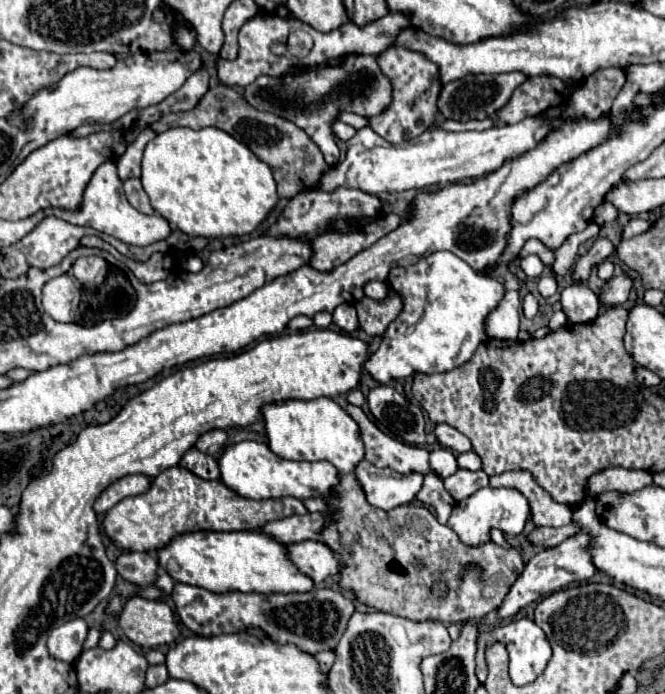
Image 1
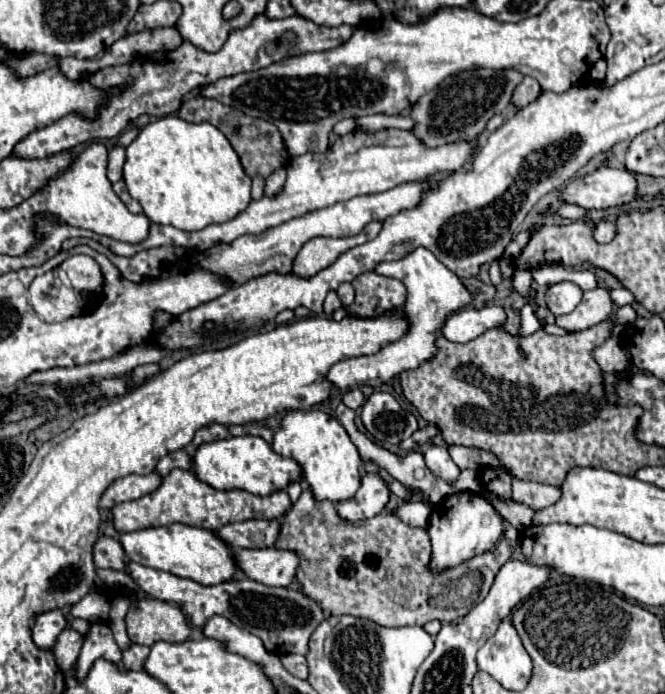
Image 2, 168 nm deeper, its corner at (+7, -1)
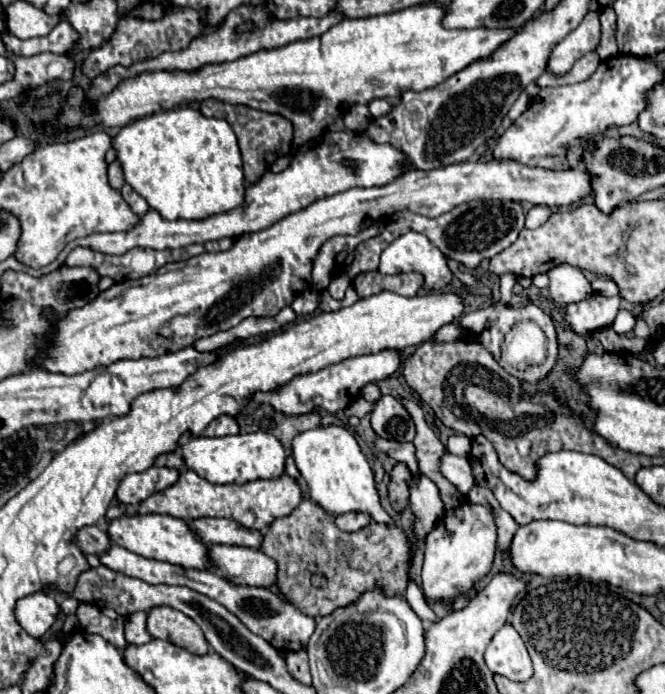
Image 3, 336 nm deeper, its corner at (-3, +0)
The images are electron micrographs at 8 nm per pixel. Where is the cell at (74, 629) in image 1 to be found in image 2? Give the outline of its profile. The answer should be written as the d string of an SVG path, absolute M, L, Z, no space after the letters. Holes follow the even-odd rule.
M50 610L50 612L42 612L36 616L34 626L32 626L32 640L44 648L44 650L52 650L58 634L66 628L66 618L62 610Z

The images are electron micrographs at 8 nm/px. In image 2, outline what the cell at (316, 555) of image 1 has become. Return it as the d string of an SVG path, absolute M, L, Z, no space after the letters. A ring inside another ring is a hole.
M254 548L234 552L238 570L250 580L258 580L266 586L288 586L296 580L298 558L288 550L274 548Z

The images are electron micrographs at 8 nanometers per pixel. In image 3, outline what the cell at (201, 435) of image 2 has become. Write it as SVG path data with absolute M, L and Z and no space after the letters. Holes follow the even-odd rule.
M222 415L206 427L204 437L224 437L224 435L236 435L236 433L238 433L236 419L228 417L228 415Z

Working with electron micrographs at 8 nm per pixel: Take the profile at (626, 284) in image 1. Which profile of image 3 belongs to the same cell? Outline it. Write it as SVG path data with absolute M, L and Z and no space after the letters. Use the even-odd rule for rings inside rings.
M592 293L588 299L566 307L566 321L578 335L588 335L590 331L610 327L618 309L620 297L604 297L600 293Z

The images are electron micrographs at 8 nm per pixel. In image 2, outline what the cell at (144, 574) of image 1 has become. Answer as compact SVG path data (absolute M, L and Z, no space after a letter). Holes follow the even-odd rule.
M100 536L94 544L94 564L98 568L114 568L114 570L124 570L126 566L126 556L118 540Z

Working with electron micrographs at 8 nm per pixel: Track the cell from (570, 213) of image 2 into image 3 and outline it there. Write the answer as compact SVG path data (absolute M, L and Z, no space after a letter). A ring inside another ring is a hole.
M534 207L528 211L526 215L526 227L528 229L538 229L540 225L544 225L556 211L552 211L550 207Z

